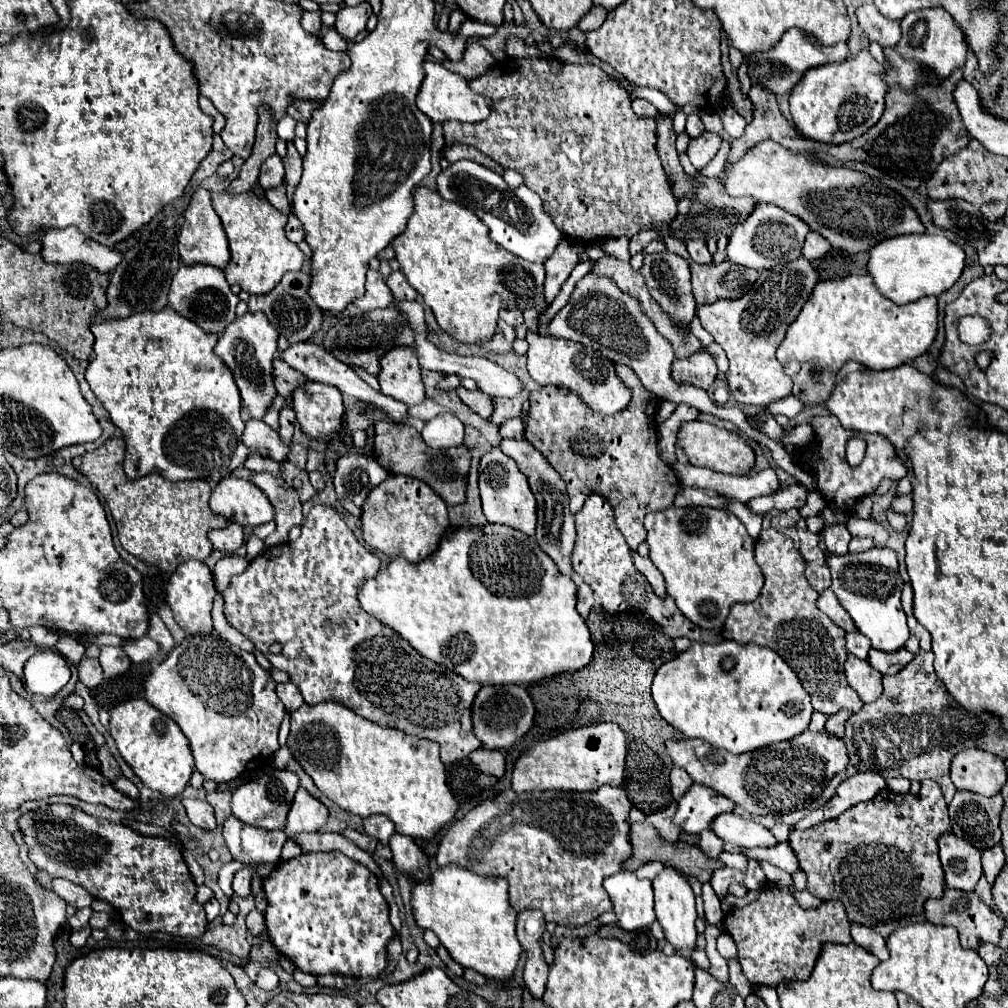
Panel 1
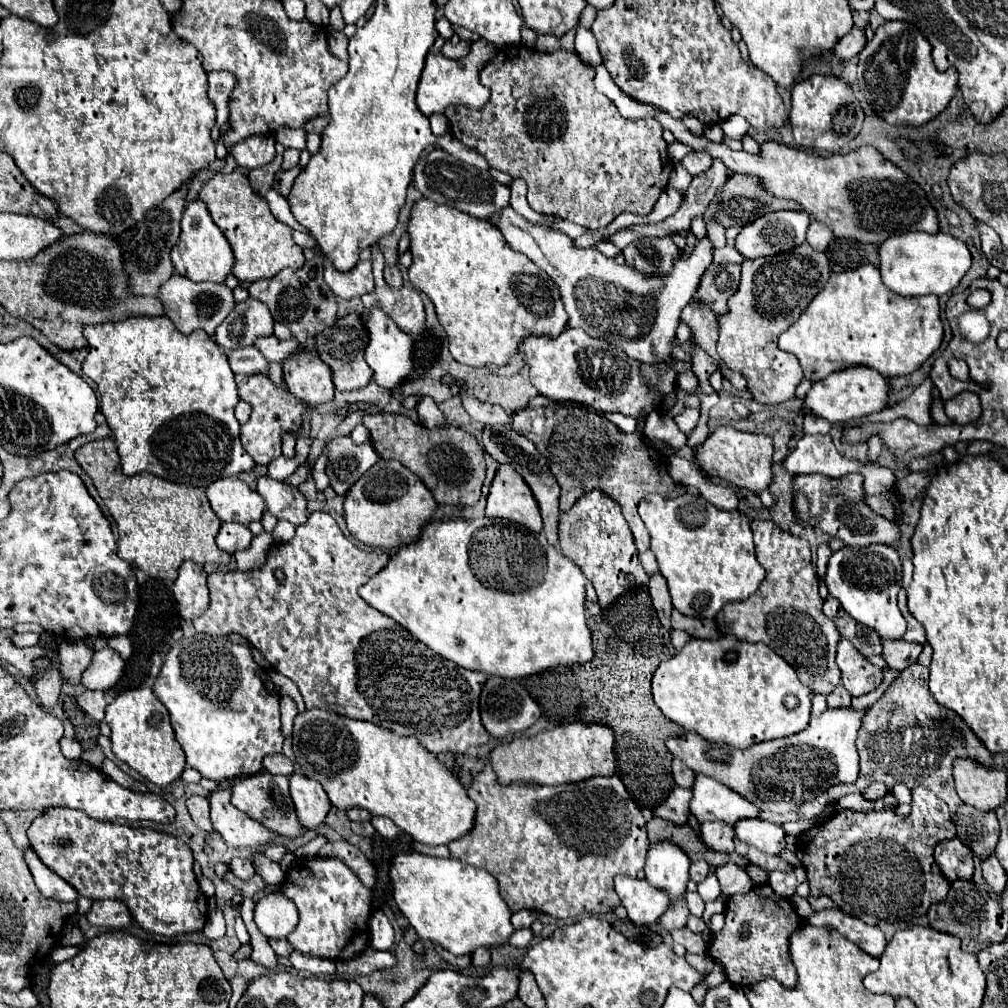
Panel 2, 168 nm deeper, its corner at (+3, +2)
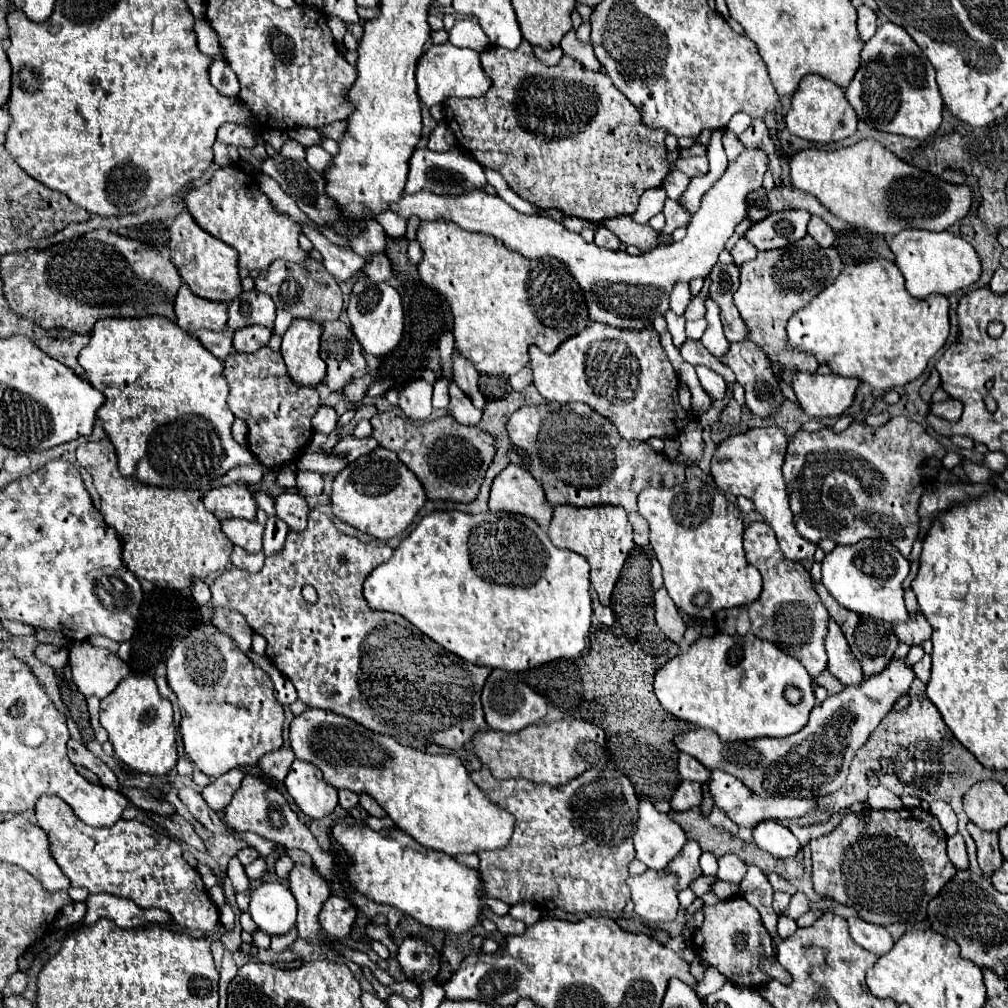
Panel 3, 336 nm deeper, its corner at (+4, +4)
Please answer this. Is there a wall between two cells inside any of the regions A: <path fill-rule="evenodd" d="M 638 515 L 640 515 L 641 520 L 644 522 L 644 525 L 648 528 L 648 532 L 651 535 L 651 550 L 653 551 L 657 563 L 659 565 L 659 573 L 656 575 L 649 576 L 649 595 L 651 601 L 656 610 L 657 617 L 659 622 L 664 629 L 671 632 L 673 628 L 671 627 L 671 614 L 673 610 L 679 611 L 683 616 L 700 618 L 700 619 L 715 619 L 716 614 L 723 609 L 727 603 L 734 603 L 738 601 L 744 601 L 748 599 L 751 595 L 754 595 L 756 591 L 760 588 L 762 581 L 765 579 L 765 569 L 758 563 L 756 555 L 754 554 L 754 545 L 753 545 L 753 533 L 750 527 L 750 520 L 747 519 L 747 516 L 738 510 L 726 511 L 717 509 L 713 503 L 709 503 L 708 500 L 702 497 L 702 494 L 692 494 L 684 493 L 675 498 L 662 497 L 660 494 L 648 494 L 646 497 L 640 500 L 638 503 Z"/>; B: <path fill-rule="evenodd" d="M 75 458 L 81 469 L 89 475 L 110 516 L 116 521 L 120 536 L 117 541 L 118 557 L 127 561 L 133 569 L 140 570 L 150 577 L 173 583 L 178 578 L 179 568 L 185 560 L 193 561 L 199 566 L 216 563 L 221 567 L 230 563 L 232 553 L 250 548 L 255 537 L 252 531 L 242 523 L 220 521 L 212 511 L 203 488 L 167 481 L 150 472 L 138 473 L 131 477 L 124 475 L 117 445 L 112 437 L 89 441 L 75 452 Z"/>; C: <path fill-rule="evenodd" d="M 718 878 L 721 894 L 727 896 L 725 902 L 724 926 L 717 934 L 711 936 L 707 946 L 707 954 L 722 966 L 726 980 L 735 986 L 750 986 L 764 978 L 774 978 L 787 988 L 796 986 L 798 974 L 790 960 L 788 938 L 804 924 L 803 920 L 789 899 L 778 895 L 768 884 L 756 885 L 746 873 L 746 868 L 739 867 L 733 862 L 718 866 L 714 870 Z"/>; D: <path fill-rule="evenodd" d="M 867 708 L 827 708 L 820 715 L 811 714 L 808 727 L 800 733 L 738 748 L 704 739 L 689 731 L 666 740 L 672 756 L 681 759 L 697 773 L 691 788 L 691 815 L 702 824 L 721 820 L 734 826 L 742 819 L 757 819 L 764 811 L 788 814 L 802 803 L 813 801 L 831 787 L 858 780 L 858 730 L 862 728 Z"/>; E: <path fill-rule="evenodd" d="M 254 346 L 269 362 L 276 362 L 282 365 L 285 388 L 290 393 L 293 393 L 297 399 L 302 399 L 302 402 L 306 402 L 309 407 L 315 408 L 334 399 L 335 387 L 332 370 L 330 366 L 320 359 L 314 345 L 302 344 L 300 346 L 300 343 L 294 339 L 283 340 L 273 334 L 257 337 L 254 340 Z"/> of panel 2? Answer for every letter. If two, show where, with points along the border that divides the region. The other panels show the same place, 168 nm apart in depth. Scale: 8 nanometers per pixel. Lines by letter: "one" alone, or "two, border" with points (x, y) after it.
A: two, border (659, 573), (666, 581), (673, 609)
B: two, border (222, 521), (215, 534), (214, 541), (220, 548), (231, 553)
C: two, border (754, 883), (744, 893), (737, 893), (728, 897)
D: two, border (697, 774), (706, 774), (724, 782), (733, 790), (754, 802), (761, 808), (762, 812)
E: two, border (299, 345), (290, 354), (281, 364)

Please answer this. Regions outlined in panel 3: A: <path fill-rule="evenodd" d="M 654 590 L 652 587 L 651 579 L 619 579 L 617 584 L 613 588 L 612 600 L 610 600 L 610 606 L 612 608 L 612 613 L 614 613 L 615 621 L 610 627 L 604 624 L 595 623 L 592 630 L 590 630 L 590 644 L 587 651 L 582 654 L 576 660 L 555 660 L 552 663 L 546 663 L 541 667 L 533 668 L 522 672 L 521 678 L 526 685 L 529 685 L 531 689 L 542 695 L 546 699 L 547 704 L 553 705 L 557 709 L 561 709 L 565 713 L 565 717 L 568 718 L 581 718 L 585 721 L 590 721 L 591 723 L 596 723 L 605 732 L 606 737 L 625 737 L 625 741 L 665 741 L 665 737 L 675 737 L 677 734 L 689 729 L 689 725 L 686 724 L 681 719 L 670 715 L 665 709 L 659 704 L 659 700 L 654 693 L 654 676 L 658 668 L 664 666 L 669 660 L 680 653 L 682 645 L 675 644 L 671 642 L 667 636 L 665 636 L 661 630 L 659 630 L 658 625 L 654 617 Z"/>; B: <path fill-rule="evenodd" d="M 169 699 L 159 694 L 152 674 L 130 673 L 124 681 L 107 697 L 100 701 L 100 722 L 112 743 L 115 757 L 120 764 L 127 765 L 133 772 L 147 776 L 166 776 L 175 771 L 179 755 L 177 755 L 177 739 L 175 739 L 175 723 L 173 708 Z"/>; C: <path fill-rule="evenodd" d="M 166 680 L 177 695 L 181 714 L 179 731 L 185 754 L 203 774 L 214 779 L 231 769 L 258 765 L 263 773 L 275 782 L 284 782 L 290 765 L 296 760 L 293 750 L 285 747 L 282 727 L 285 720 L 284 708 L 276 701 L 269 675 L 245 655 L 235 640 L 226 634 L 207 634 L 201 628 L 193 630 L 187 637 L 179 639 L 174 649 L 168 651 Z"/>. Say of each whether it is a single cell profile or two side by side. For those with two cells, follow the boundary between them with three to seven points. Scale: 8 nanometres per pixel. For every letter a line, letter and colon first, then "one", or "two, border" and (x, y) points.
A: one
B: one
C: two, border (284, 746), (265, 754), (258, 761), (258, 764)

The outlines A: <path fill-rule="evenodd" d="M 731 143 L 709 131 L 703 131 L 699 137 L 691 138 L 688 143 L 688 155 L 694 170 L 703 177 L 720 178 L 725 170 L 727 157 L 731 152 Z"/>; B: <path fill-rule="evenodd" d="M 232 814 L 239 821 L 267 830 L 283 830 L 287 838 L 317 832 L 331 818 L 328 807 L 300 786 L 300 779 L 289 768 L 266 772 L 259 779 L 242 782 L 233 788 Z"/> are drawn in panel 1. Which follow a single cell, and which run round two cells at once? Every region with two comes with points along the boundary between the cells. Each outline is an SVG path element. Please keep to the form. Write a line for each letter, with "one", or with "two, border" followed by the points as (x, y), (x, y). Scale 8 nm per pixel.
A: two, border (722, 140), (716, 154), (698, 171)
B: two, border (299, 785), (292, 796), (293, 798), (282, 826), (283, 829)

